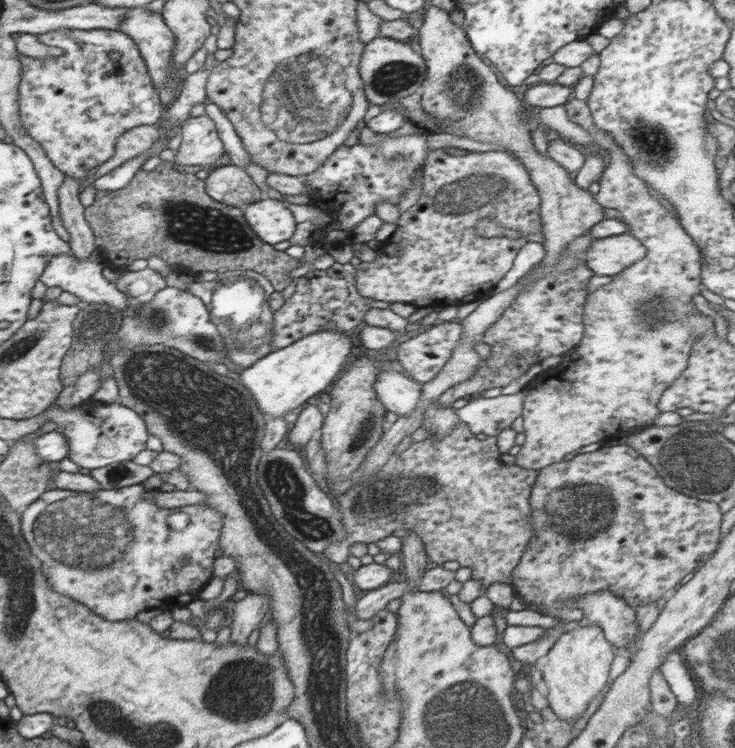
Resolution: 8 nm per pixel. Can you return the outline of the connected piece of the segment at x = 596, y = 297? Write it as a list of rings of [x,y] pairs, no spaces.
[[[573,96],[568,100],[565,108],[568,119],[570,119],[572,123],[576,123],[576,125],[587,130],[599,144],[603,145],[603,148],[606,148],[609,151],[609,161],[602,176],[599,178],[600,190],[593,196],[595,201],[598,204],[601,204],[603,208],[615,208],[618,210],[620,218],[630,227],[631,234],[640,242],[643,242],[643,246],[647,249],[647,252],[646,257],[644,257],[642,261],[635,262],[632,266],[629,266],[622,272],[614,275],[613,281],[600,288],[600,290],[595,290],[588,294],[587,312],[583,319],[584,332],[581,341],[571,352],[562,355],[561,363],[558,366],[548,369],[547,372],[543,372],[522,390],[527,394],[523,400],[523,411],[521,414],[521,416],[523,416],[523,433],[525,434],[526,442],[524,442],[522,450],[520,450],[515,457],[517,466],[530,471],[540,471],[542,468],[546,468],[546,466],[563,462],[568,454],[578,451],[578,449],[588,446],[589,444],[603,443],[612,438],[625,435],[630,430],[654,425],[654,419],[662,413],[657,407],[662,393],[682,374],[682,371],[687,367],[692,346],[694,346],[696,342],[699,342],[700,336],[695,336],[695,334],[691,332],[691,328],[685,326],[681,320],[688,315],[703,315],[692,307],[691,301],[692,297],[700,292],[700,288],[702,288],[703,285],[700,276],[702,268],[702,255],[700,255],[700,249],[696,247],[692,237],[684,230],[684,228],[682,228],[679,220],[676,219],[676,217],[674,217],[662,203],[654,199],[654,197],[648,193],[647,186],[645,185],[646,182],[634,172],[632,166],[627,165],[626,162],[629,160],[629,156],[620,148],[620,145],[607,132],[600,130],[594,125],[587,102],[584,100],[577,100],[577,98]]]

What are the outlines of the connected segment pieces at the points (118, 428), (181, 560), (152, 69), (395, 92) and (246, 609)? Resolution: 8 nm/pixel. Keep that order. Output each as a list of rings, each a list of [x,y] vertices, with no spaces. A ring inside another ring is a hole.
[[[90,400],[73,406],[71,409],[63,409],[56,402],[52,403],[41,414],[47,422],[54,422],[56,429],[68,440],[70,452],[68,459],[84,469],[104,468],[114,462],[130,462],[146,449],[146,443],[150,434],[148,426],[143,418],[131,408],[114,400],[111,404],[99,404]]]
[[[136,485],[98,493],[48,490],[22,512],[23,537],[32,554],[43,563],[43,573],[54,591],[87,606],[104,619],[126,621],[142,610],[186,606],[213,578],[220,529],[224,524],[222,518],[206,503],[190,504],[180,510],[190,516],[190,524],[178,531],[167,527],[168,514],[176,510],[160,509],[153,490]]]
[[[146,7],[131,9],[126,13],[126,17],[120,23],[118,31],[130,36],[134,40],[147,66],[147,71],[149,72],[153,85],[159,92],[161,105],[166,107],[168,104],[173,103],[177,98],[177,91],[180,89],[180,80],[182,80],[182,72],[184,72],[184,69],[179,69],[173,63],[172,50],[174,50],[176,40],[170,28],[166,26],[162,14],[150,12]]]
[[[377,37],[366,43],[360,59],[360,76],[370,105],[384,105],[422,92],[426,71],[426,61],[421,54],[414,52],[409,44],[392,38]]]
[[[247,591],[246,598],[235,602],[233,609],[230,610],[228,624],[231,626],[232,633],[229,640],[235,645],[246,644],[252,630],[256,630],[260,626],[260,622],[264,620],[264,616],[269,610],[269,604],[268,596]]]

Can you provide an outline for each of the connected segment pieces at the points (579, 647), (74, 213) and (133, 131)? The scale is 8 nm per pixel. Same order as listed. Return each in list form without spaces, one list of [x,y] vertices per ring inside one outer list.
[[[598,624],[579,626],[557,638],[546,655],[548,662],[544,664],[542,674],[548,687],[549,707],[558,718],[582,717],[590,701],[606,688],[615,653],[616,649],[607,641]]]
[[[65,175],[65,179],[58,189],[59,207],[63,225],[69,232],[69,241],[74,257],[87,259],[98,244],[94,244],[94,234],[84,220],[84,206],[78,200],[78,178]]]
[[[154,125],[137,126],[127,130],[119,137],[114,156],[98,167],[95,176],[100,178],[129,160],[144,154],[147,150],[151,150],[157,140],[161,140],[160,130]]]

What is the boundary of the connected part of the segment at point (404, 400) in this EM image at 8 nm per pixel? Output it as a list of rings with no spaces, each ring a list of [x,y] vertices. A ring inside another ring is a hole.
[[[384,370],[377,374],[373,389],[388,411],[402,417],[417,407],[422,385],[404,373]]]

